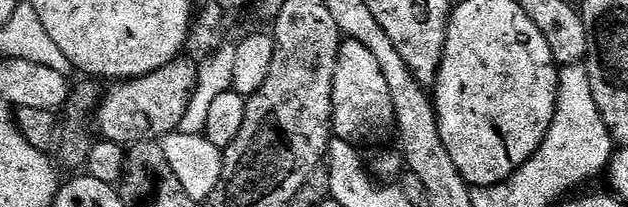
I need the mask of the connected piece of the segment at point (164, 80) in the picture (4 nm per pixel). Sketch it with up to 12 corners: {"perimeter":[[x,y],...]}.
{"perimeter":[[186,55],[115,84],[97,132],[123,147],[181,126],[199,66]]}

